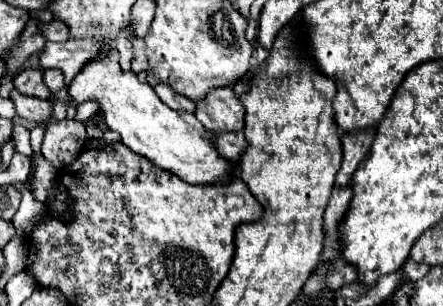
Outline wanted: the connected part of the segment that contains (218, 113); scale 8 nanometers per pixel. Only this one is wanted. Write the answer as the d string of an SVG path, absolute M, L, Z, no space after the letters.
M214 88L198 102L196 118L214 134L244 130L244 106L232 88Z

